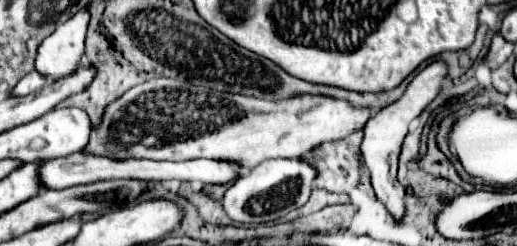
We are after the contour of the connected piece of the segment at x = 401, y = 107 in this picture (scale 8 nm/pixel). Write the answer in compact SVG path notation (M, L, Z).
M434 61L428 67L424 67L406 87L404 95L394 101L392 105L380 109L374 117L368 119L366 127L364 127L364 139L362 139L362 147L360 147L360 155L364 165L370 171L370 181L374 187L376 197L386 205L386 209L400 219L404 215L404 193L406 189L396 181L396 169L398 169L398 157L400 157L400 145L408 133L410 121L416 119L428 105L430 101L440 93L442 87L442 79L446 77L446 65L442 61Z

